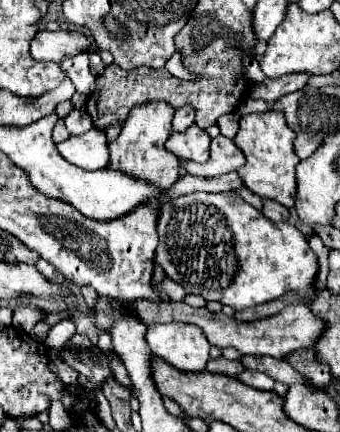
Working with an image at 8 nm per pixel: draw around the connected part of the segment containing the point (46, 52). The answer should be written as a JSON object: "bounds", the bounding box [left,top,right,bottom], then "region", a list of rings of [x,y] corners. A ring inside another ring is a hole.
{"bounds":[31,31,91,63],"region":[[[39,31],[31,41],[31,55],[37,61],[61,63],[65,57],[87,53],[91,45],[91,37],[81,31]]]}

